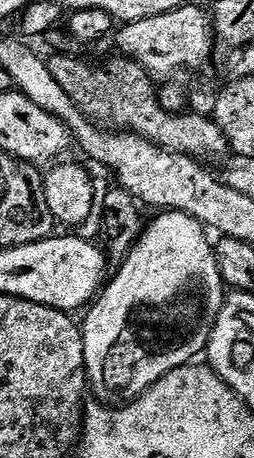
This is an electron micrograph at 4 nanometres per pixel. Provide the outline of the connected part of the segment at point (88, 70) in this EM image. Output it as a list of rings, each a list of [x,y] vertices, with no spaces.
[[[74,53],[54,54],[48,59],[52,77],[56,77],[60,89],[64,89],[64,93],[68,93],[74,104],[93,122],[110,129],[133,131],[176,155],[203,157],[230,151],[230,143],[213,118],[164,109],[158,100],[159,88],[154,87],[155,80],[136,61],[117,57],[97,63],[94,59],[77,59]]]

